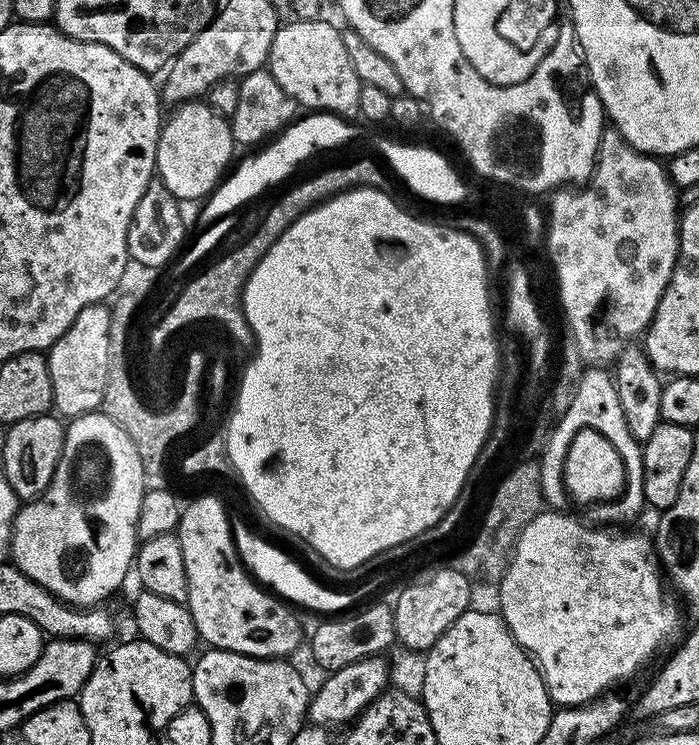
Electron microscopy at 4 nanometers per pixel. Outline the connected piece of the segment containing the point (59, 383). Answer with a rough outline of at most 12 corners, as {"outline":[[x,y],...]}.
{"outline":[[107,303],[91,304],[47,349],[52,407],[97,411],[110,374]]}

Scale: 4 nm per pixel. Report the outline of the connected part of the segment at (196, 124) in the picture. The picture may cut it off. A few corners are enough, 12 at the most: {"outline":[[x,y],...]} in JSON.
{"outline":[[185,102],[160,129],[155,175],[177,200],[212,195],[232,125]]}

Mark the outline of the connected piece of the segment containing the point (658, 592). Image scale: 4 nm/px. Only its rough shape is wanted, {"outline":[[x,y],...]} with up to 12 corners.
{"outline":[[541,510],[498,581],[553,705],[667,640],[653,541]]}

